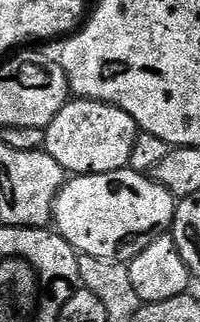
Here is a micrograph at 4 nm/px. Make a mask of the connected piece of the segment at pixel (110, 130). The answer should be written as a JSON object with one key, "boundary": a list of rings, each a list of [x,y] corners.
{"boundary":[[[71,99],[44,129],[44,152],[51,155],[65,174],[109,173],[128,168],[138,127],[126,111],[104,101]]]}

